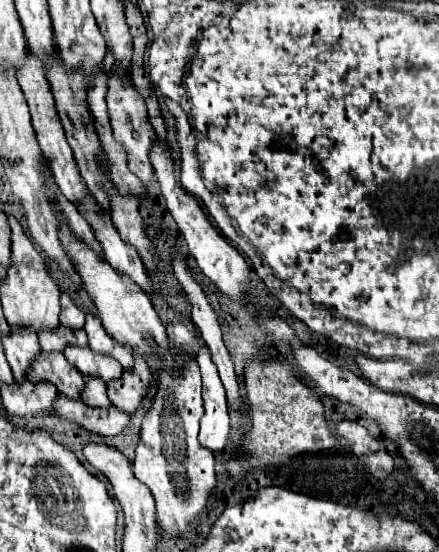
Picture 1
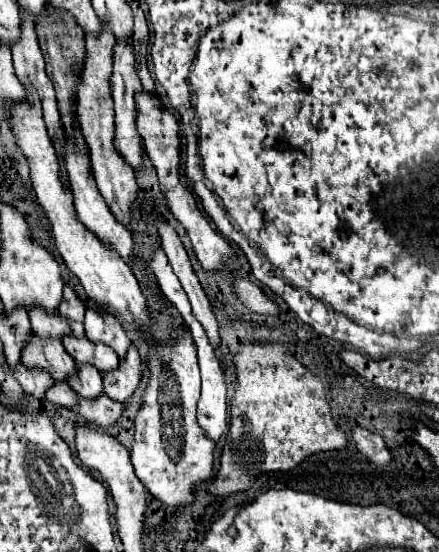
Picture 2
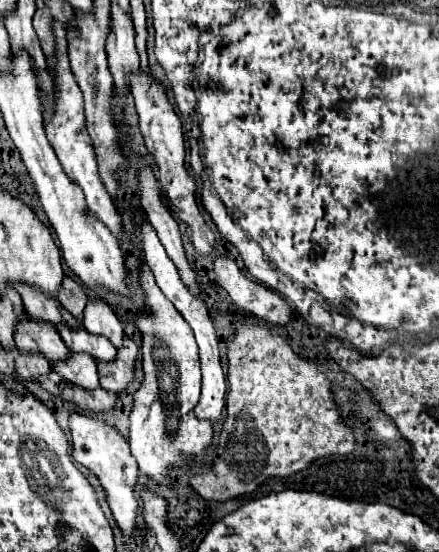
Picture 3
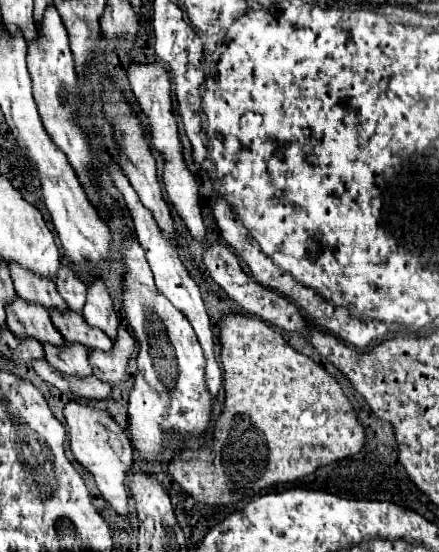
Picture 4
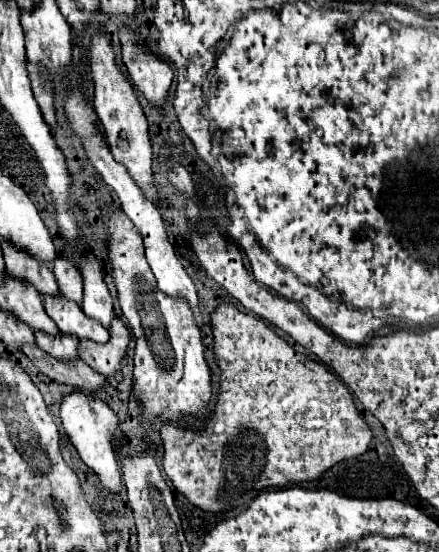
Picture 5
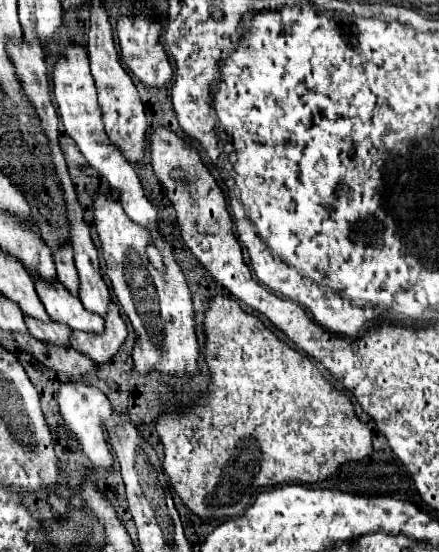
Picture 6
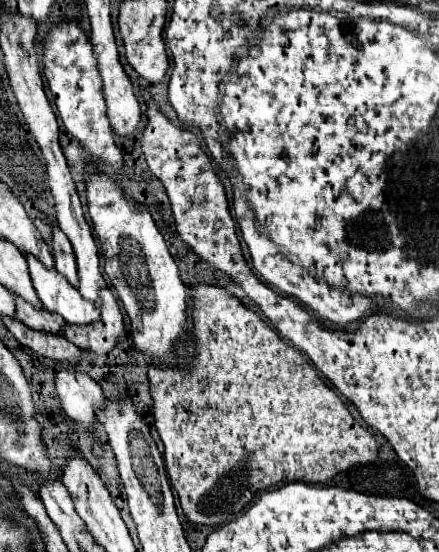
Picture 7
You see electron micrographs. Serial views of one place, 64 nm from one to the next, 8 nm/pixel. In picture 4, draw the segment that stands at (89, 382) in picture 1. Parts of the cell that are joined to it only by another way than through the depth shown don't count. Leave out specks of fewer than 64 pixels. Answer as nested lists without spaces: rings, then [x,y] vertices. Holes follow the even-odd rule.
[[[42,344],[46,360],[52,364],[52,368],[72,374],[72,376],[90,376],[92,368],[88,364],[88,348],[82,344],[64,344],[62,348],[52,344]]]

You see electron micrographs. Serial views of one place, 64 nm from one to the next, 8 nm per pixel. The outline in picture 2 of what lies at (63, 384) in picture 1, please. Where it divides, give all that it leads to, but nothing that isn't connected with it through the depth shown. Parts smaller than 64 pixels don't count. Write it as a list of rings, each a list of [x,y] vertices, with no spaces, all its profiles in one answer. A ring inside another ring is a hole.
[[[36,334],[22,348],[22,362],[30,368],[48,368],[52,378],[60,382],[66,382],[68,374],[76,370],[76,362],[64,350],[60,338],[40,338]]]

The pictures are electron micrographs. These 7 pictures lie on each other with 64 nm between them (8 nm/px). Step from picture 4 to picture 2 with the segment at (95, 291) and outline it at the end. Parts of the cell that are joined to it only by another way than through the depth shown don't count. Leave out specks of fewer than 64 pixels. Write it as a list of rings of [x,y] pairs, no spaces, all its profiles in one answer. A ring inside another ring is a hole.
[[[88,308],[84,328],[86,328],[86,336],[90,340],[98,340],[98,342],[108,344],[120,358],[124,356],[124,352],[128,352],[130,340],[126,336],[126,332],[122,330],[120,322],[112,314],[106,316],[100,310]]]

